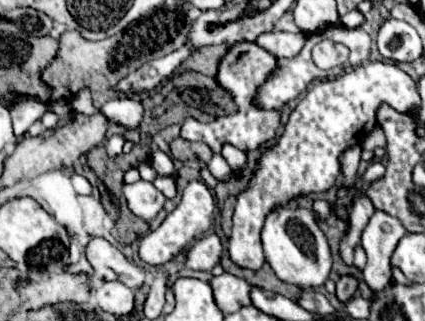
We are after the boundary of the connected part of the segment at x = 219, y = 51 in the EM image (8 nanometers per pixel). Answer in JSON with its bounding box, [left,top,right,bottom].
[189,45,229,77]

